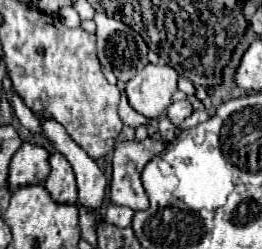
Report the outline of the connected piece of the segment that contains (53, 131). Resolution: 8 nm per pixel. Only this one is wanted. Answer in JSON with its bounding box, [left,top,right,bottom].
[41,118,107,208]

